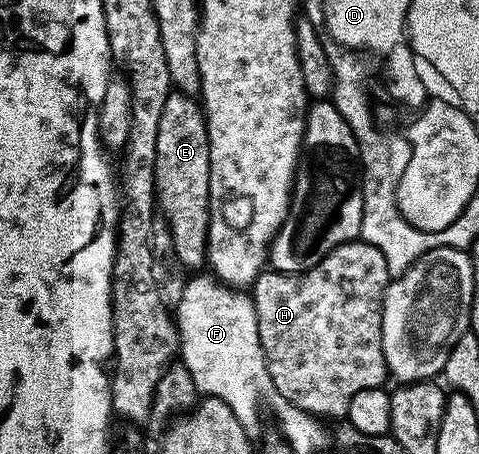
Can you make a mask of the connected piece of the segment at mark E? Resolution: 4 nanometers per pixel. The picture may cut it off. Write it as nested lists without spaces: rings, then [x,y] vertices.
[[[171,93],[157,123],[155,201],[162,221],[171,230],[175,257],[187,272],[202,271],[207,261],[210,167],[206,114],[192,95]]]

